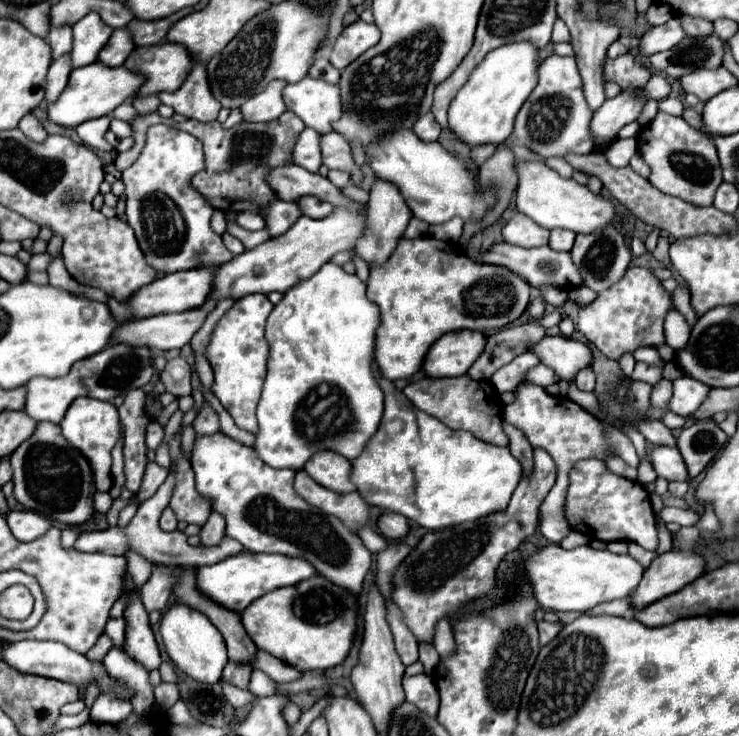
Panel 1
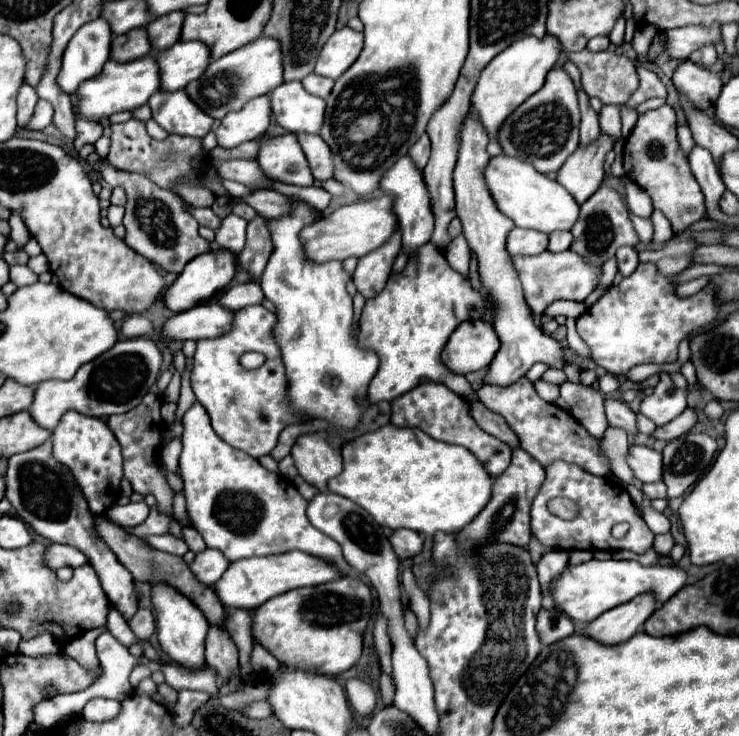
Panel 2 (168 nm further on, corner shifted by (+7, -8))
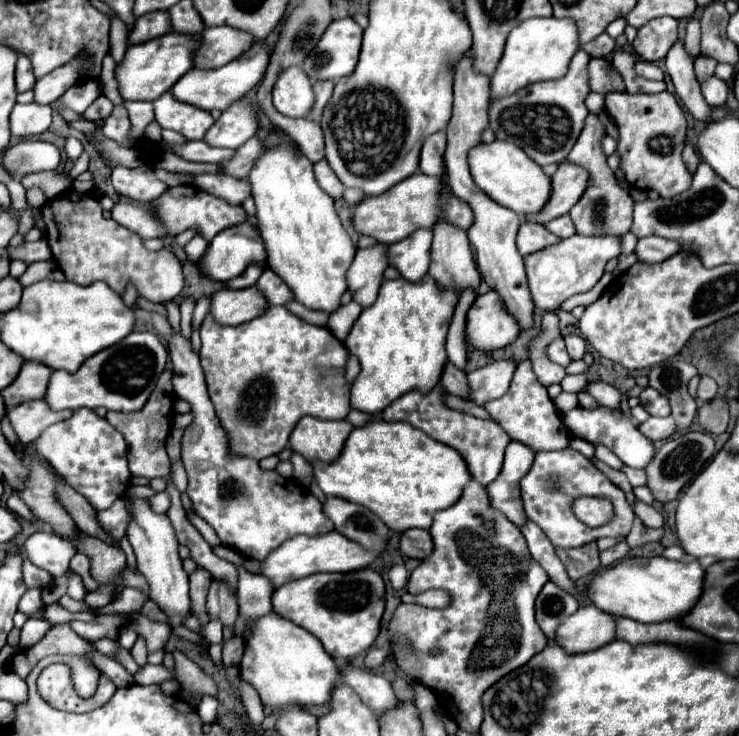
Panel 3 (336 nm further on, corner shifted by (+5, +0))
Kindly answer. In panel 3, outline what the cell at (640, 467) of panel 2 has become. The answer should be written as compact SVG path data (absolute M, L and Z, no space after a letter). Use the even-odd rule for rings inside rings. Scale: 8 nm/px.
M598 406L598 408L574 408L566 414L562 414L562 422L568 428L568 432L576 438L582 438L594 446L602 444L606 448L610 448L626 466L632 468L646 468L646 464L652 460L654 456L654 444L652 440L646 440L646 436L642 436L642 432L638 432L638 428L632 424L632 420L622 412L620 416L616 414L620 412L620 408L606 408L606 406Z

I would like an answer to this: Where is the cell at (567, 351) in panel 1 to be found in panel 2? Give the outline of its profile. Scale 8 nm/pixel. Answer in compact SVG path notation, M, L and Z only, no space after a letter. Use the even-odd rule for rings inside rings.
M468 114L466 122L462 124L462 134L460 134L458 164L454 168L454 192L456 192L456 214L462 220L464 236L472 252L476 252L478 256L480 280L488 288L492 296L492 306L496 308L494 330L500 338L500 350L496 352L492 364L488 366L488 376L484 382L496 384L496 386L508 386L508 384L514 384L518 378L522 378L528 372L528 368L536 362L544 362L550 368L564 370L568 360L564 356L560 342L556 342L550 334L534 326L532 312L526 306L526 300L522 296L520 280L516 276L516 270L512 268L510 254L506 252L506 236L514 228L514 222L498 210L484 180L484 170L490 160L486 152L486 144L488 144L488 134L480 126L480 122L472 114Z

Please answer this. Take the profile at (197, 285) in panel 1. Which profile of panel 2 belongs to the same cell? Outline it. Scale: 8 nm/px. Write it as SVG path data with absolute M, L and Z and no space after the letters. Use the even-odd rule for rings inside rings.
M228 250L206 252L202 256L196 256L184 268L184 272L174 280L174 284L164 292L164 298L162 298L164 306L176 314L188 308L194 308L196 304L208 302L216 292L220 292L226 284L230 284L232 278L234 278L234 254L230 254Z

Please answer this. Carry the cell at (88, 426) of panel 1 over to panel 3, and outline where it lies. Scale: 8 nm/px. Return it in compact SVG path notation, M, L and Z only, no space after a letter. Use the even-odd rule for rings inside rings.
M80 408L70 420L46 428L46 432L34 440L34 448L78 494L86 496L96 510L110 508L130 486L126 440L122 440L122 434L90 408Z

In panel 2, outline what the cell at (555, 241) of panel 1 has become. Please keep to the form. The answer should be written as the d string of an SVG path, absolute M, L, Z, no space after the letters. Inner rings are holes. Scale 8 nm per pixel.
M552 232L550 234L550 244L548 252L564 252L572 244L572 234L570 232Z

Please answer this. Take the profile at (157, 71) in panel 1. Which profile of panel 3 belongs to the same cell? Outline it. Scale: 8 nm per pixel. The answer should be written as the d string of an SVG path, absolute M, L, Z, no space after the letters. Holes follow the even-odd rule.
M232 26L206 28L202 34L200 50L194 58L198 68L220 68L238 56L244 56L252 46L254 38L248 32L242 32Z

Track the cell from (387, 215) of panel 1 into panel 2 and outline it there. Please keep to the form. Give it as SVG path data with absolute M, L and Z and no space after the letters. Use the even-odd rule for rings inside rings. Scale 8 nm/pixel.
M396 228L392 232L392 236L380 248L372 250L370 254L366 254L364 258L358 260L358 266L352 274L352 280L364 298L376 296L384 288L384 284L390 276L394 258L396 258L400 248L402 248L400 228Z

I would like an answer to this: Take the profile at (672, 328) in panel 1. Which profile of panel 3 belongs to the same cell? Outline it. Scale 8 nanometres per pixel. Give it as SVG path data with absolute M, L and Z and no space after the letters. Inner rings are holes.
M700 376L700 386L698 386L698 400L710 402L718 394L718 386L710 376Z

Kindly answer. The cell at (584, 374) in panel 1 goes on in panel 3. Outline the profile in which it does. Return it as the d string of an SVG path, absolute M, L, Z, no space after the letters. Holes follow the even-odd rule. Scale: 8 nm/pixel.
M566 336L564 342L574 360L580 360L586 354L586 340L582 336Z

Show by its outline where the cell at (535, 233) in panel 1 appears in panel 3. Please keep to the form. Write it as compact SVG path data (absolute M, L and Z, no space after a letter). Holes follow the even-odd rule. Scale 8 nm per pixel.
M522 222L520 230L518 230L518 250L522 256L530 256L546 246L558 244L560 238L554 236L550 230L546 230L546 226L542 224L534 224L534 222Z

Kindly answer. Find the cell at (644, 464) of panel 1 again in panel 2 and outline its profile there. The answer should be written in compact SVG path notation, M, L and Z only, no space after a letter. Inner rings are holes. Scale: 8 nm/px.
M610 426L604 432L604 438L602 438L602 450L610 458L612 474L616 478L620 478L624 484L632 484L634 482L634 472L632 472L632 468L626 462L626 458L628 458L626 432L620 430L620 428L612 428Z

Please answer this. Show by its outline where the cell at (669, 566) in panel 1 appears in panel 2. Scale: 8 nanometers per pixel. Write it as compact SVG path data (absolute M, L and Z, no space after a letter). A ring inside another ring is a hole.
M652 592L638 594L630 602L620 604L598 616L598 620L588 624L584 634L602 640L604 644L620 644L634 636L658 606L660 604L656 596L652 596Z

